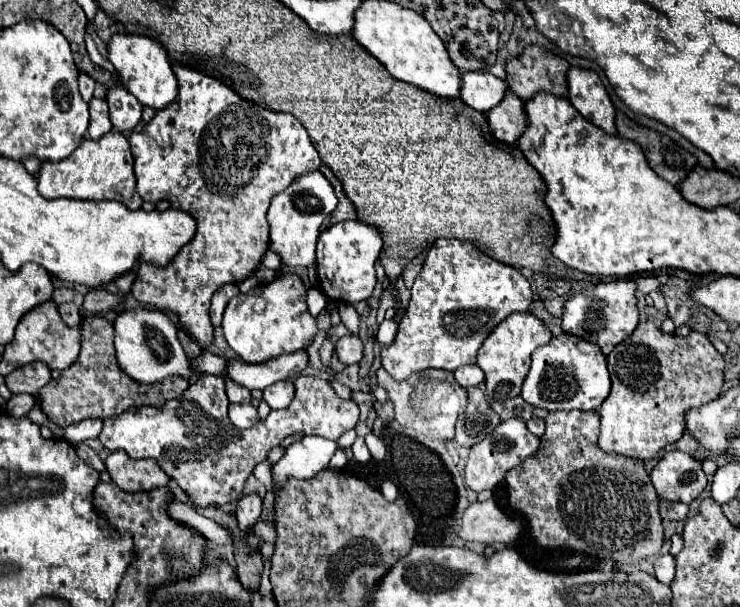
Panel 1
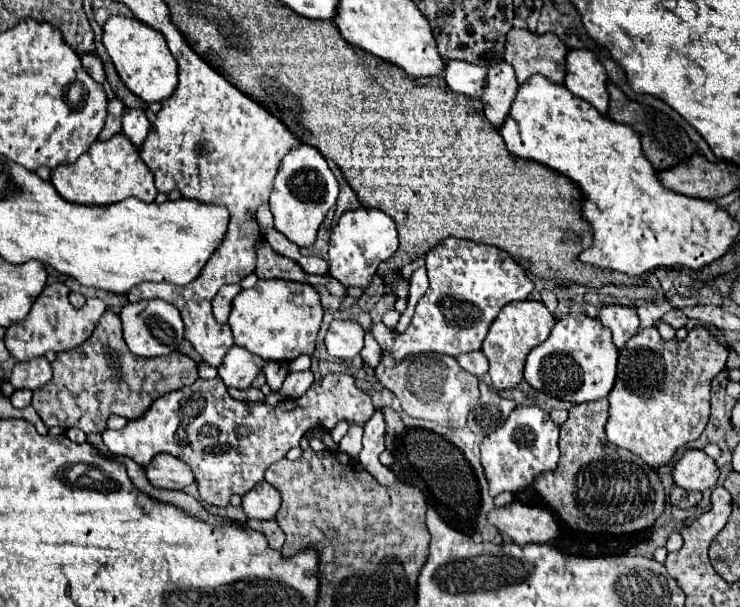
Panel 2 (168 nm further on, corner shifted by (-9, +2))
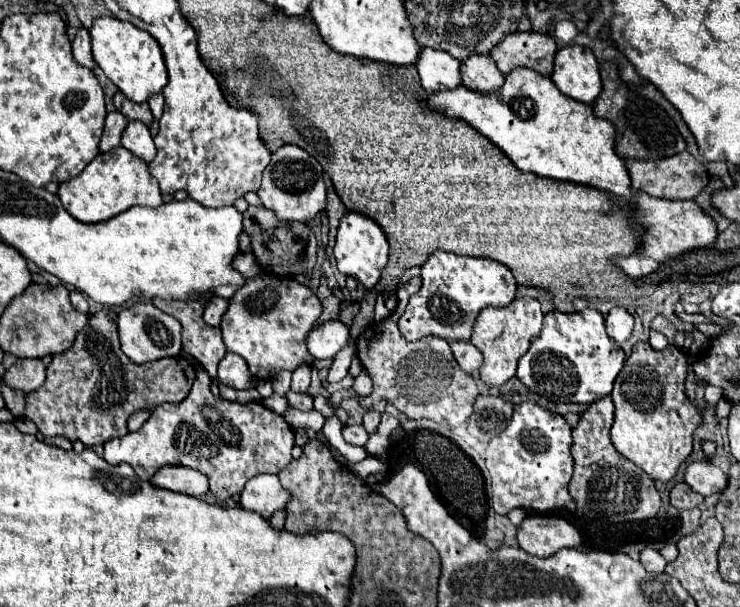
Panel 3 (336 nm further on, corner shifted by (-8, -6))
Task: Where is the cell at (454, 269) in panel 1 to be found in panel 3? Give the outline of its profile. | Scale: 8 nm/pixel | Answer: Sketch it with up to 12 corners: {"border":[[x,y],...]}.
{"border":[[433,252],[399,318],[405,340],[469,340],[515,300],[511,270]]}

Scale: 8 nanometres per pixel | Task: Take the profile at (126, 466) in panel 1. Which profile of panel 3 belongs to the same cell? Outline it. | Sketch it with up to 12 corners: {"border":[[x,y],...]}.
{"border":[[163,466],[151,484],[201,496],[209,492],[207,476],[185,466]]}

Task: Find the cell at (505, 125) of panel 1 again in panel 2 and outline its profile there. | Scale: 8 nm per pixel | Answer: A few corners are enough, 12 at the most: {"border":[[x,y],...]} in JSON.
{"border":[[514,68],[488,70],[482,102],[494,128],[518,94]]}

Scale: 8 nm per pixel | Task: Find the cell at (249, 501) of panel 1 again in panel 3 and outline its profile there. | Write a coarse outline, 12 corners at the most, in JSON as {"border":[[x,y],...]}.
{"border":[[275,474],[249,480],[241,506],[265,520],[289,502]]}

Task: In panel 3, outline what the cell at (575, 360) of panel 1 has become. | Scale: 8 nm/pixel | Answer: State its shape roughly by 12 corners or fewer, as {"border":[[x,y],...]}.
{"border":[[601,312],[545,314],[517,378],[547,400],[611,394],[625,354]]}

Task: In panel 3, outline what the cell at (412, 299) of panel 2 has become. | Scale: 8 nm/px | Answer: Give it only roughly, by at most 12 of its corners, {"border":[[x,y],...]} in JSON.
{"border":[[421,278],[357,338],[373,380],[359,398],[455,428],[479,392],[445,340],[407,342],[397,328]]}

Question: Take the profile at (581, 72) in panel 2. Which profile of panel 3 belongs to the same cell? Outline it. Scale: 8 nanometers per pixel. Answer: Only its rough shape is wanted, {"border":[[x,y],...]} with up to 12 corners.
{"border":[[587,46],[557,50],[551,80],[569,98],[593,104],[599,64]]}

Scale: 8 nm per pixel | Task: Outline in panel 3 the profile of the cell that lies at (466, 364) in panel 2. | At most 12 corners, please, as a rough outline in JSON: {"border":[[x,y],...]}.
{"border":[[471,342],[451,344],[455,360],[465,372],[477,372],[483,362]]}

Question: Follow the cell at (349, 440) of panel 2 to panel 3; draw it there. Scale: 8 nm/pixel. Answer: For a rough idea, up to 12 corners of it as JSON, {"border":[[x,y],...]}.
{"border":[[343,426],[349,444],[365,446],[369,432],[363,426]]}

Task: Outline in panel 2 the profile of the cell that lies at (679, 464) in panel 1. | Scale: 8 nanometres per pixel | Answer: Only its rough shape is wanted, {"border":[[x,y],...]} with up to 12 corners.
{"border":[[686,450],[672,468],[684,490],[710,490],[718,482],[714,460]]}

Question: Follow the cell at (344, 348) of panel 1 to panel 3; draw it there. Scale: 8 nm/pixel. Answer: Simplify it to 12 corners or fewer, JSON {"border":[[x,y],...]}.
{"border":[[329,320],[309,332],[313,358],[333,358],[349,342],[349,328]]}

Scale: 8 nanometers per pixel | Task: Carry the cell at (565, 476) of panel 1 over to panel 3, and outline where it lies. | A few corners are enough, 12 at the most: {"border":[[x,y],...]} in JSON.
{"border":[[613,400],[573,430],[575,514],[655,518],[653,480],[611,444]]}

